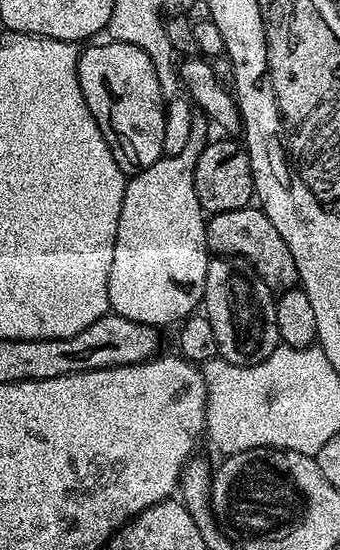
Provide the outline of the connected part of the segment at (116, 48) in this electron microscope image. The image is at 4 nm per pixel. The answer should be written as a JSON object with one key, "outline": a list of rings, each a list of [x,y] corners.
{"outline":[[[109,39],[103,42],[103,45],[87,44],[79,52],[80,91],[84,91],[84,103],[88,103],[88,111],[92,111],[92,119],[96,119],[116,163],[121,167],[123,173],[133,175],[152,167],[152,163],[163,160],[162,148],[164,147],[167,102],[162,100],[160,82],[156,77],[152,60],[140,47]]]}

